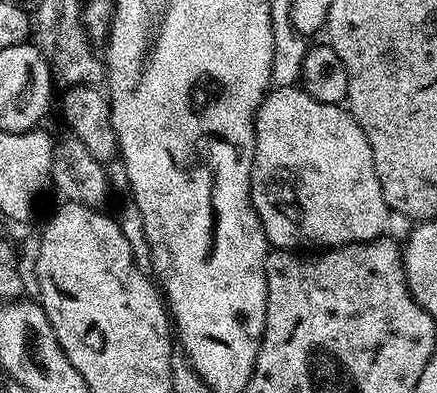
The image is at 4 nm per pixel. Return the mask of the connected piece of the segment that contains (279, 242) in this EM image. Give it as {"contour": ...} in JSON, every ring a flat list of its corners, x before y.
{"contour":[[296,85,270,89,257,109,255,120,255,152,251,164,251,180,249,181,249,195,253,201,255,212,261,221,265,239,270,247,278,250,300,251,302,248,332,248,347,246,351,242,370,242,372,238,382,237,386,233,385,225,391,219,389,205,383,200,383,188,379,188,379,176,375,176,375,160,371,156,371,144,367,144,367,136,363,128,349,113,344,105,323,104,312,98,304,88]]}

